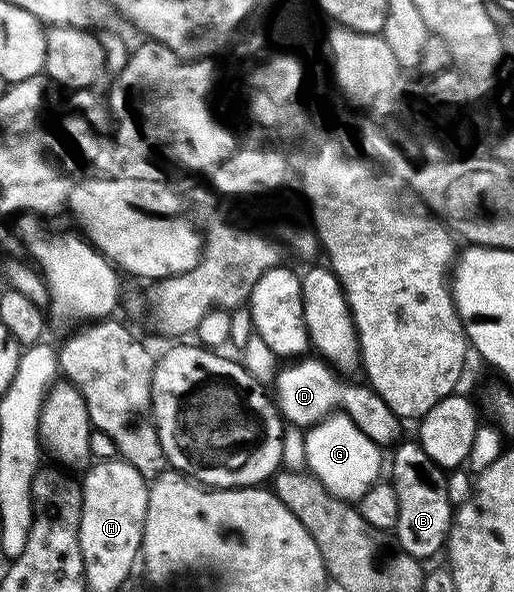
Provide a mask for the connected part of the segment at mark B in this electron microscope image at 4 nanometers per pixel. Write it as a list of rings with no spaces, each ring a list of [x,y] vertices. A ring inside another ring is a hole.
[[[402,441],[393,451],[391,475],[389,481],[395,488],[399,503],[399,520],[395,537],[402,551],[418,560],[426,560],[432,554],[442,553],[449,536],[449,527],[453,524],[455,502],[449,499],[446,475],[432,468],[429,458],[416,441]]]

